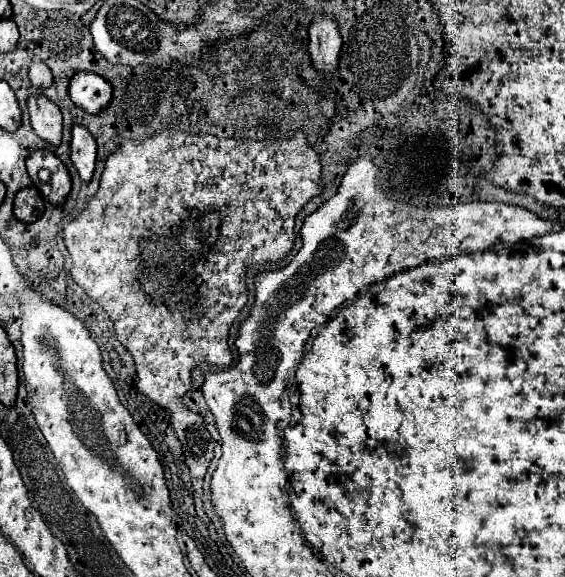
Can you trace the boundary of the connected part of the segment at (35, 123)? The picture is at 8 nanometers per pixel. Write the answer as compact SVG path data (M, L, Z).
M31 95L27 99L33 131L51 145L61 143L61 111L45 95Z

